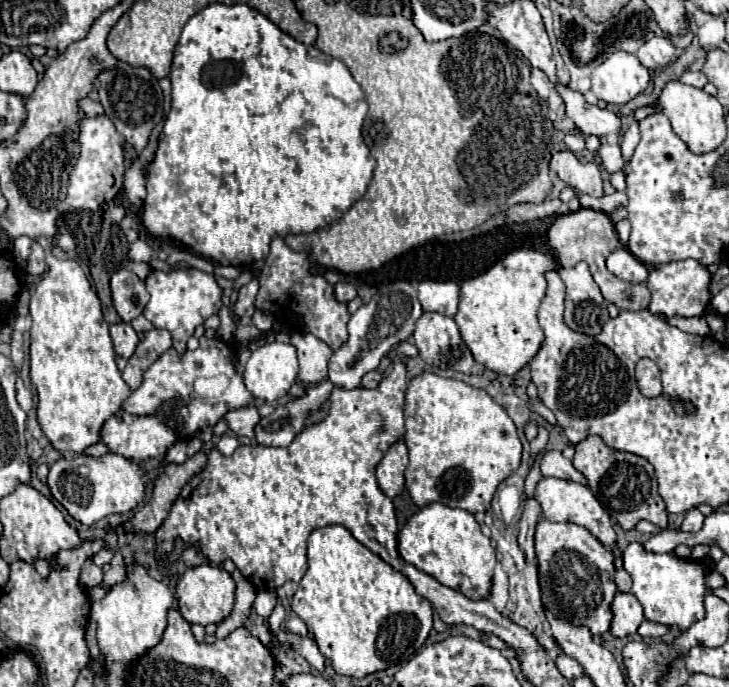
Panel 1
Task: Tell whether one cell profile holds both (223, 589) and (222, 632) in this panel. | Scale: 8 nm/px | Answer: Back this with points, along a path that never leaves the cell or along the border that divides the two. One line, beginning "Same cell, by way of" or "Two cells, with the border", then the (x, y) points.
Two cells, with the border (219, 625), (230, 616), (234, 609), (236, 585), (232, 575)

